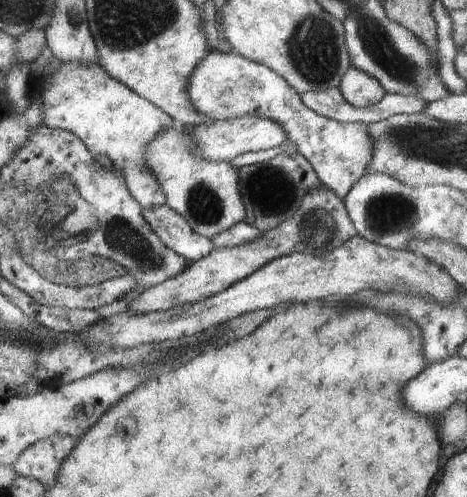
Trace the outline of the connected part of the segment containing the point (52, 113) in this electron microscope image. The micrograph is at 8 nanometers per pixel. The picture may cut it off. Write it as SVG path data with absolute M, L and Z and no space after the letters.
M48 45L34 62L45 75L50 75L42 90L43 124L75 134L93 155L110 159L124 175L132 196L144 208L166 205L165 192L153 170L150 170L146 151L162 131L174 124L174 119L125 84L113 79L97 63L86 65L81 61L61 61L52 54Z

